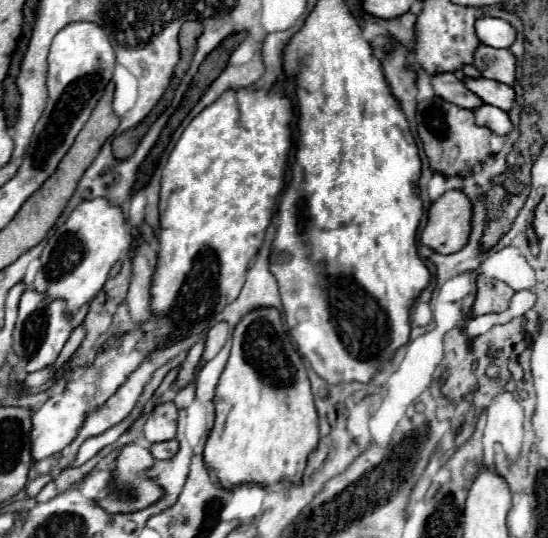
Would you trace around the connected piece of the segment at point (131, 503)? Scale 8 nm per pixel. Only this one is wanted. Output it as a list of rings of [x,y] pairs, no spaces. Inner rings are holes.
[[[138,443],[124,445],[116,459],[114,491],[98,503],[108,513],[130,513],[160,499],[162,489],[148,477],[142,477],[142,471],[146,471],[152,463],[154,459],[146,447]]]

